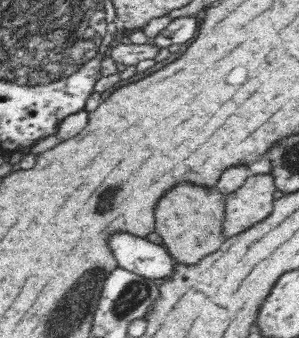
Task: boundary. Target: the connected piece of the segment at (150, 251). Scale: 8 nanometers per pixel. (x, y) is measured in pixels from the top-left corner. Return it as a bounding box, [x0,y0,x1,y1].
[111,234,176,283]

